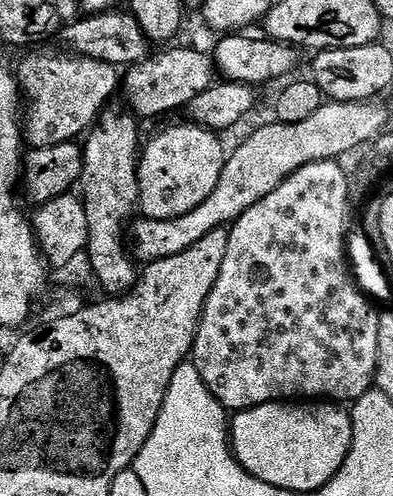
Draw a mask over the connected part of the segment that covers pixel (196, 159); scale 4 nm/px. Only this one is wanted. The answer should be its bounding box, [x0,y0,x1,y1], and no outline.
[138,122,227,220]

